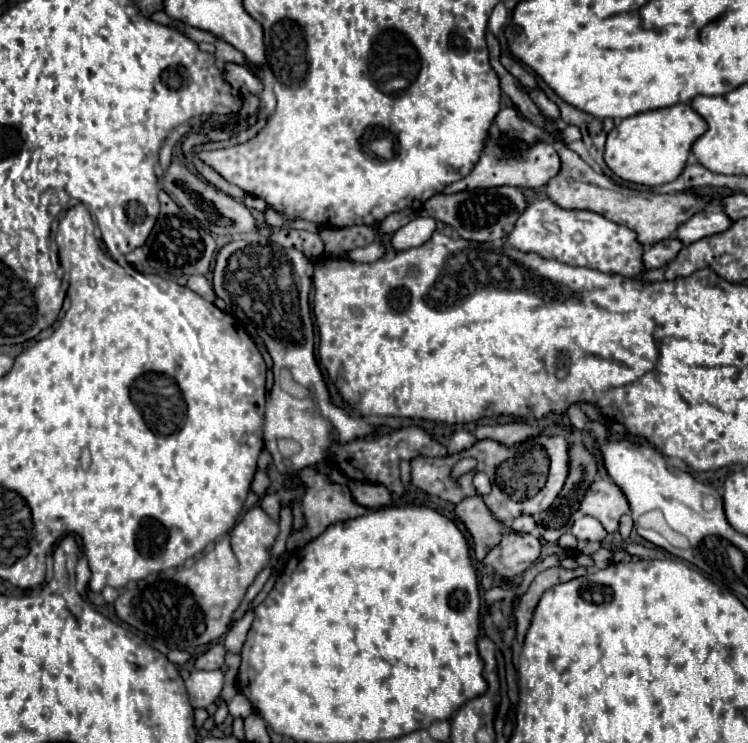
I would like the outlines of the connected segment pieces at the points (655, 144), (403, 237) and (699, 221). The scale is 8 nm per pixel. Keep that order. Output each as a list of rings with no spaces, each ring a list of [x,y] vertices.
[[[676,104],[624,118],[606,140],[604,160],[608,168],[626,182],[662,186],[676,180],[688,160],[692,144],[708,130],[706,120],[690,104]]]
[[[418,216],[418,218],[410,220],[406,226],[402,226],[400,230],[396,230],[390,244],[394,250],[408,250],[408,248],[424,244],[432,236],[434,230],[436,230],[434,218]]]
[[[713,200],[700,214],[692,216],[688,222],[680,224],[678,238],[682,244],[692,244],[696,240],[702,240],[704,236],[712,236],[716,232],[726,232],[732,226],[732,220],[724,214],[721,203]]]

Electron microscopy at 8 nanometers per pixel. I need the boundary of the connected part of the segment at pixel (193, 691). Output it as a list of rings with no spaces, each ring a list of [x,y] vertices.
[[[192,670],[186,680],[186,690],[190,696],[190,704],[194,708],[208,708],[222,692],[224,672],[218,670]]]

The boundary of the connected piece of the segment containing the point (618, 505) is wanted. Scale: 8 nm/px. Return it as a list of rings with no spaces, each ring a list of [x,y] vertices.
[[[602,478],[590,486],[580,504],[580,510],[588,516],[598,518],[606,532],[616,532],[618,520],[630,512],[630,504],[620,486],[608,478]]]

